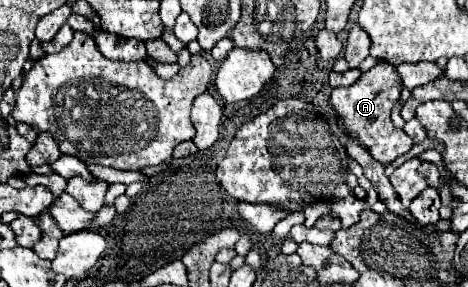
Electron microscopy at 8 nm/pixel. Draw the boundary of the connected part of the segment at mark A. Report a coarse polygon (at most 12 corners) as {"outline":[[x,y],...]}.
{"outline":[[388,62],[334,88],[330,106],[346,134],[380,164],[410,152],[392,126],[402,80]]}

